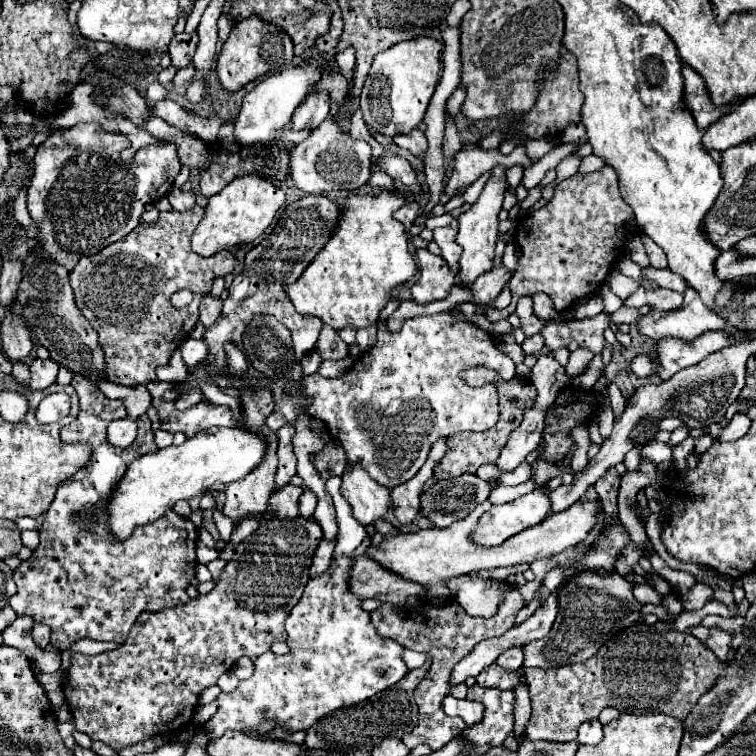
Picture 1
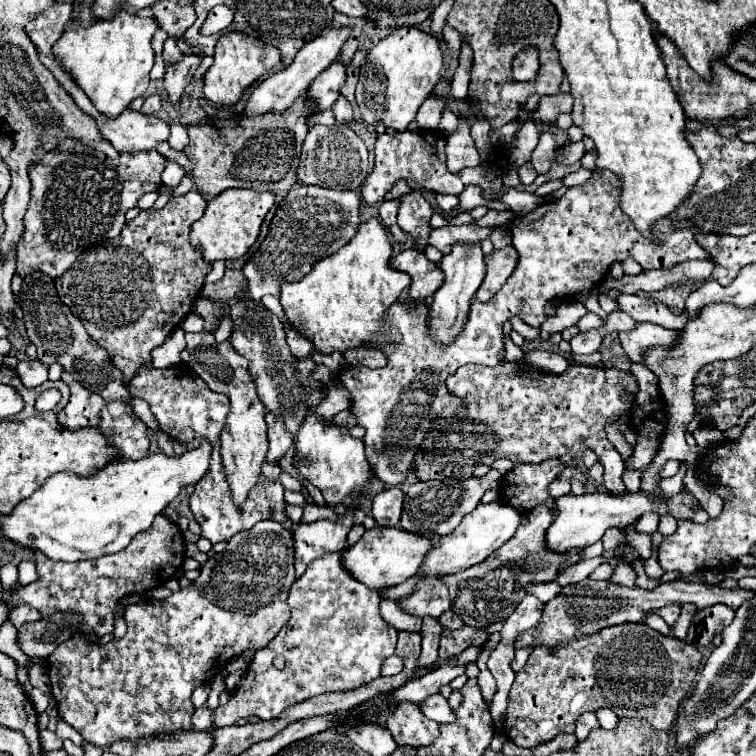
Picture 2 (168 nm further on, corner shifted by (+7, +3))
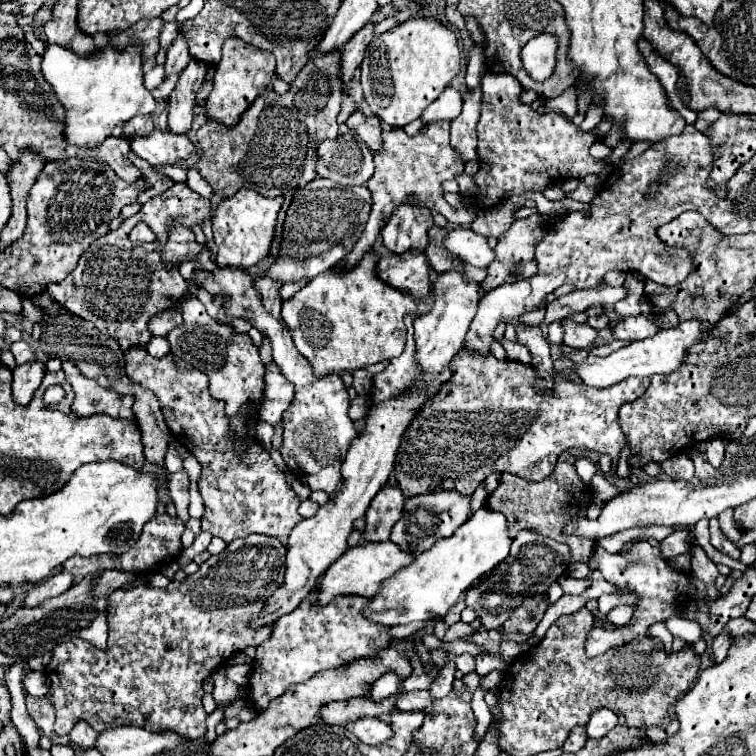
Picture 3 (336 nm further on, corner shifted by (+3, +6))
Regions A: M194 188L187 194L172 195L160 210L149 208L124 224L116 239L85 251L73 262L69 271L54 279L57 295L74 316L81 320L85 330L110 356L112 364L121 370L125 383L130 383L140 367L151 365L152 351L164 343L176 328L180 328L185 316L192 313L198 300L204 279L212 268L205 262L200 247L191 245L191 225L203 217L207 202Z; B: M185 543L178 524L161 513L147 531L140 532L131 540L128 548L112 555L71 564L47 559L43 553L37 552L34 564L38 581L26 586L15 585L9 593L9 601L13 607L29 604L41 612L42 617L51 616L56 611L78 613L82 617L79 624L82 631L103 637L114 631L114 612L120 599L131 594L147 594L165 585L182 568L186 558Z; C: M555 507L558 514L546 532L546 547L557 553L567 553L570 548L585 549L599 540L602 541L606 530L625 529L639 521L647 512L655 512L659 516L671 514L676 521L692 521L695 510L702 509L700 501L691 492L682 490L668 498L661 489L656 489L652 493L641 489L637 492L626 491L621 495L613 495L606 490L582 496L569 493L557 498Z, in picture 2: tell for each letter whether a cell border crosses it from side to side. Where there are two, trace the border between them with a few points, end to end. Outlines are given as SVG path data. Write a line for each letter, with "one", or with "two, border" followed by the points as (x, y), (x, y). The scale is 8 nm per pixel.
A: one
B: one
C: one

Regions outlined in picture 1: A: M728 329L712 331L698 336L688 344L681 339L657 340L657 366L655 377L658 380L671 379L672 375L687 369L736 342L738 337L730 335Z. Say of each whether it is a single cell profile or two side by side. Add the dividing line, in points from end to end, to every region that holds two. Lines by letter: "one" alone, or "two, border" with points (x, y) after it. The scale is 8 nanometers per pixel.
A: one

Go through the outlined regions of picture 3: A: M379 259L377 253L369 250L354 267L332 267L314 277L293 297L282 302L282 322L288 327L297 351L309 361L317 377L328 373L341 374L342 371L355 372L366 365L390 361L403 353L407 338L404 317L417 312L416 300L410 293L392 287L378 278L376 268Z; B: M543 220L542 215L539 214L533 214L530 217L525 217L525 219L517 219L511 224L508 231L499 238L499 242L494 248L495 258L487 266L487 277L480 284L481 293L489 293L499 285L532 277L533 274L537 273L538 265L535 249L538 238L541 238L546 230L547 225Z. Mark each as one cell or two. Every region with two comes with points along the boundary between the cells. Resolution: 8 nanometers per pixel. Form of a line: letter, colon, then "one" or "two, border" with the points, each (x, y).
A: one
B: one

